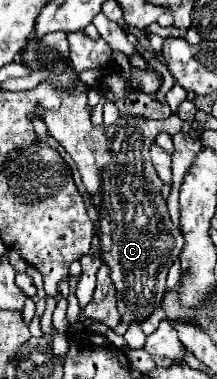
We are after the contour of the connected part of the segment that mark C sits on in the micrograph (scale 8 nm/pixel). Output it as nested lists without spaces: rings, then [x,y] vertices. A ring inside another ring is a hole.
[[[50,32],[42,38],[28,38],[26,46],[20,52],[20,64],[28,66],[30,72],[36,72],[40,68],[48,70],[48,78],[46,82],[56,90],[56,94],[62,98],[62,104],[58,110],[38,110],[38,116],[42,118],[42,122],[48,126],[50,136],[54,136],[64,150],[74,158],[84,186],[86,190],[92,194],[92,200],[96,204],[96,208],[102,206],[108,210],[108,216],[100,220],[100,248],[102,248],[102,260],[104,264],[110,268],[110,278],[116,286],[116,296],[118,296],[118,310],[122,316],[122,324],[114,328],[116,334],[124,334],[128,328],[128,322],[142,322],[144,318],[148,318],[148,314],[152,314],[162,298],[164,298],[164,284],[166,284],[166,274],[170,270],[170,266],[174,264],[174,260],[180,254],[180,246],[182,246],[182,236],[180,230],[174,226],[174,222],[170,220],[168,208],[166,208],[166,200],[162,198],[162,180],[156,174],[152,160],[150,160],[150,144],[154,142],[156,134],[160,132],[180,132],[184,120],[178,118],[176,114],[172,114],[168,120],[146,120],[146,118],[138,118],[138,120],[126,120],[126,132],[118,132],[118,124],[112,126],[94,126],[92,124],[92,106],[88,106],[88,88],[86,84],[80,80],[80,76],[72,70],[70,64],[70,46],[66,40],[64,32]],[[56,62],[64,62],[66,68],[62,74],[54,72]],[[98,170],[104,172],[104,194],[100,196],[98,192]]]

